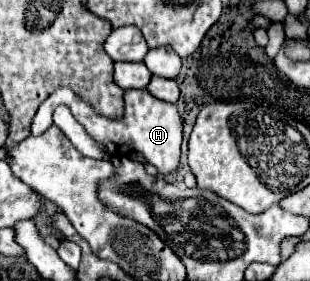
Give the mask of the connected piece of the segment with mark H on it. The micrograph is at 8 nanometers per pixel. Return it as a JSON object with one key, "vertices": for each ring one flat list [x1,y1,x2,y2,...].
{"vertices":[[60,87,36,111,34,121,32,121,32,129,30,129,32,135,42,135,52,125,52,113,54,113,54,109,58,105,66,105,72,111,74,119,80,125,84,125,86,133,94,141,106,145,110,153,116,153,116,147,126,145,128,151,138,151,140,155,144,155,144,159,148,163,152,163,158,169,160,175,166,175,166,173,174,171,178,167,178,163,180,163,182,119,180,119,178,111,176,111,176,105,152,97,146,89,142,89,142,91,140,89,132,89,132,91,128,89,124,93,124,107,126,107,124,109,124,117,116,121,116,119,108,119,108,117,102,117,102,115,94,113,92,107,84,99,76,97,76,93,72,93,72,89]]}

